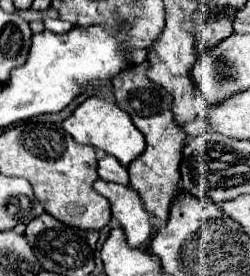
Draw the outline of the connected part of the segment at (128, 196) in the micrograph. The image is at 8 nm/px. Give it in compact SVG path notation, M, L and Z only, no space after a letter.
M97 180L93 184L93 190L109 200L113 216L119 220L121 228L127 234L127 244L131 248L143 248L151 238L153 226L139 194L133 188L105 180Z

